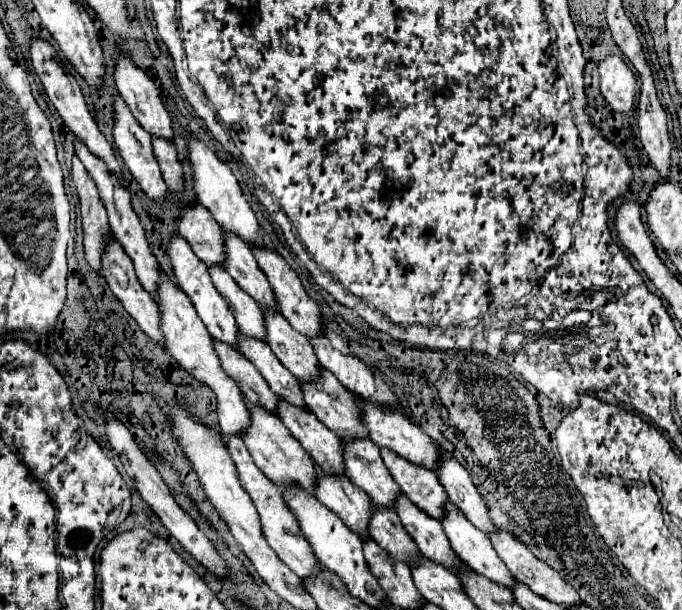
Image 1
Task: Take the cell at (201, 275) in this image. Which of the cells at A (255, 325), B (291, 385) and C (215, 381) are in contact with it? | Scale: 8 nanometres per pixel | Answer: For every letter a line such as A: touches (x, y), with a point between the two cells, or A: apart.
A: touches (225, 301)
B: touches (239, 341)
C: touches (196, 312)

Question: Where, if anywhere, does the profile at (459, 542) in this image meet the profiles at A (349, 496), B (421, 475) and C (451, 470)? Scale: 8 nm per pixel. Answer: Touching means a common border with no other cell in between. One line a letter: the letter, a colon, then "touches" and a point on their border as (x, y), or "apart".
A: apart
B: touches (442, 512)
C: touches (469, 520)

